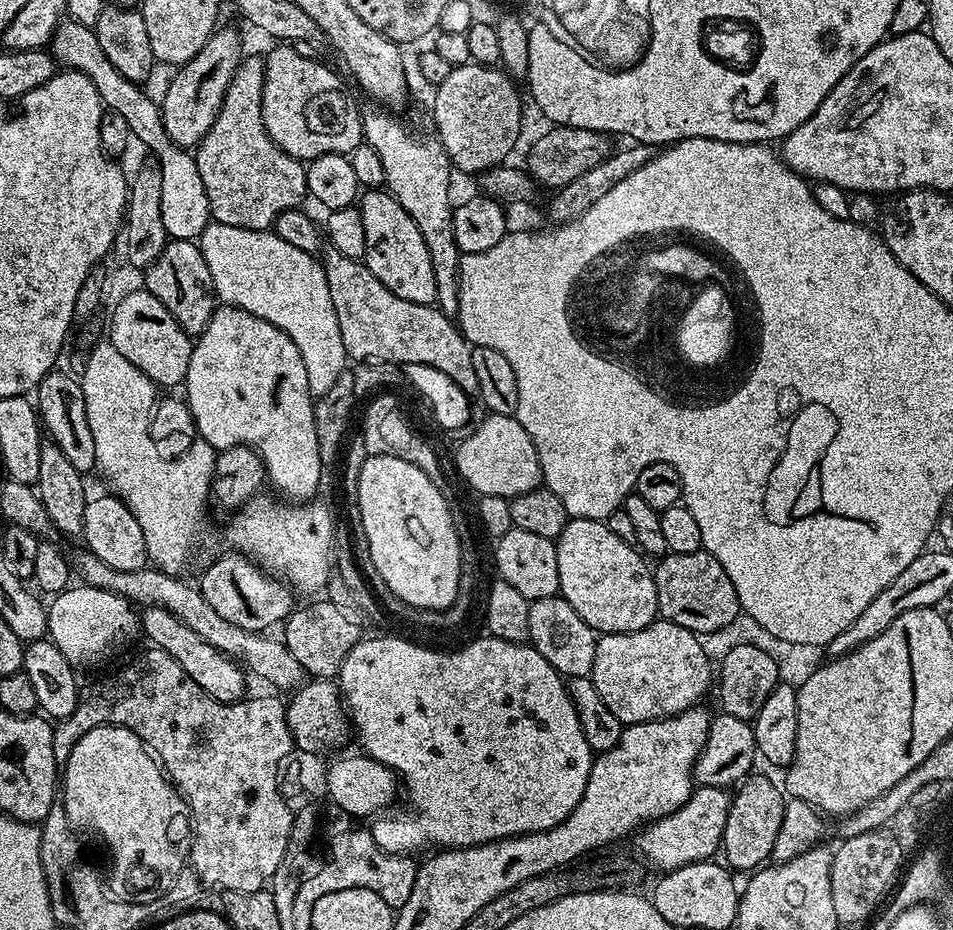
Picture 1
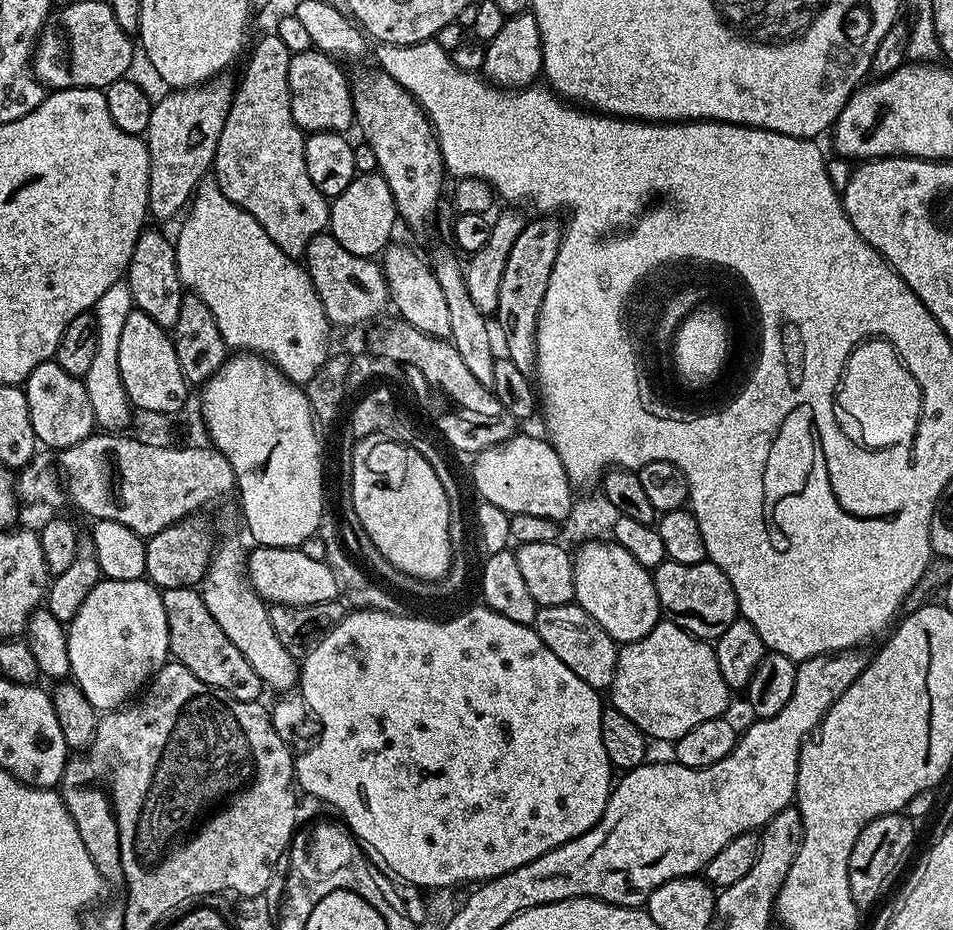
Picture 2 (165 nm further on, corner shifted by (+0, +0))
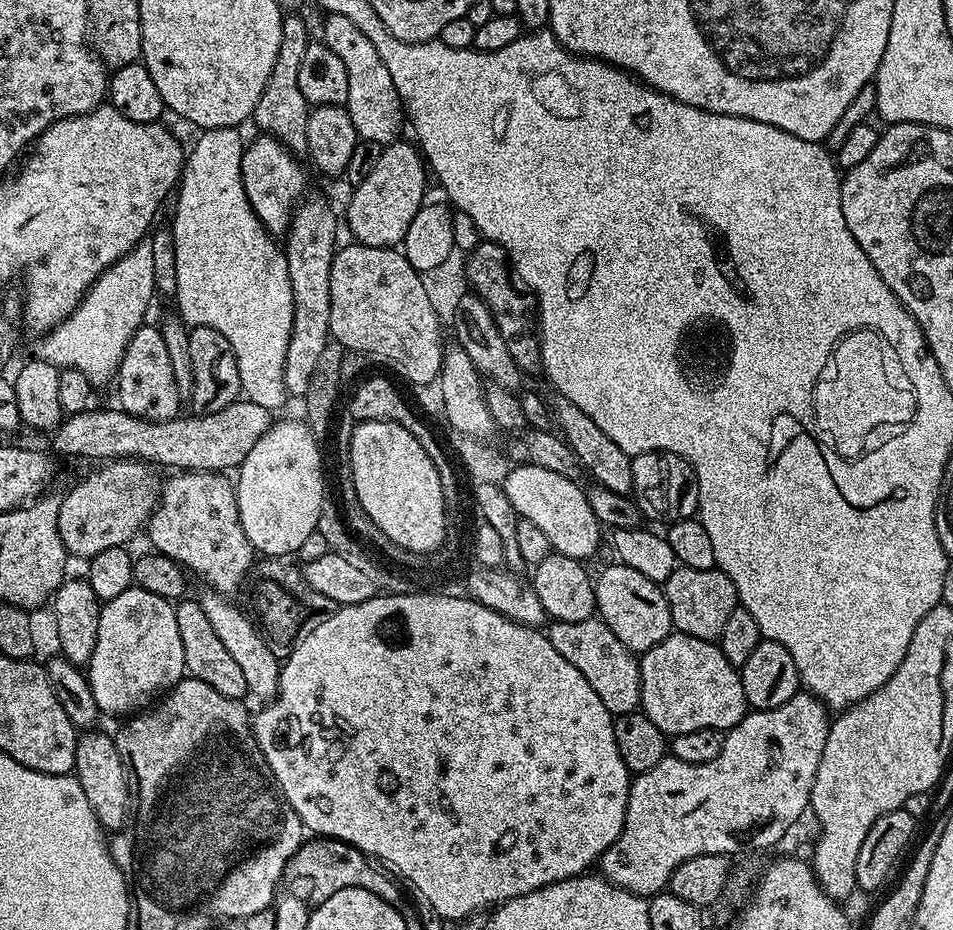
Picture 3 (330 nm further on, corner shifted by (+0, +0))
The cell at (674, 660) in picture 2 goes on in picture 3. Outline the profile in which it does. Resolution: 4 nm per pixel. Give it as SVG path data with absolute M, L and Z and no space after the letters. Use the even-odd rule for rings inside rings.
M673 631L658 646L643 653L640 661L640 708L662 730L665 737L671 738L678 734L690 734L690 730L706 730L715 728L727 730L742 719L749 711L750 705L744 697L742 682L737 665L731 664L722 654L719 643L694 638L684 632Z

